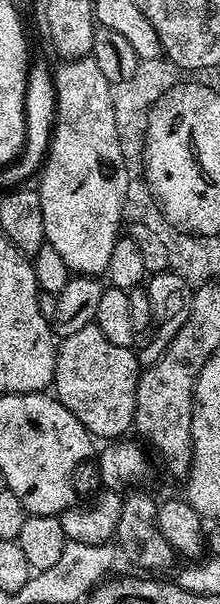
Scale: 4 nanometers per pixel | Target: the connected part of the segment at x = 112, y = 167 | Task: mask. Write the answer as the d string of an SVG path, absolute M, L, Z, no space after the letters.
M75 57L61 62L62 66L53 70L53 79L55 85L55 95L57 97L56 124L53 126L52 136L50 138L49 152L45 156L44 164L40 169L40 178L42 182L36 185L40 195L40 207L44 211L44 235L46 244L56 247L56 251L68 263L71 274L74 275L102 275L105 274L108 267L108 259L112 255L112 247L118 242L120 230L118 224L122 221L122 208L126 205L126 192L131 192L132 186L128 183L128 171L124 171L124 159L120 151L120 139L118 138L118 128L116 127L116 115L114 114L114 104L112 95L114 90L108 79L100 72L100 67L96 67L94 58Z

